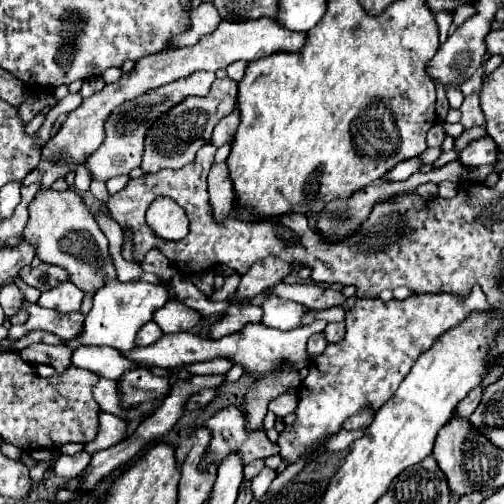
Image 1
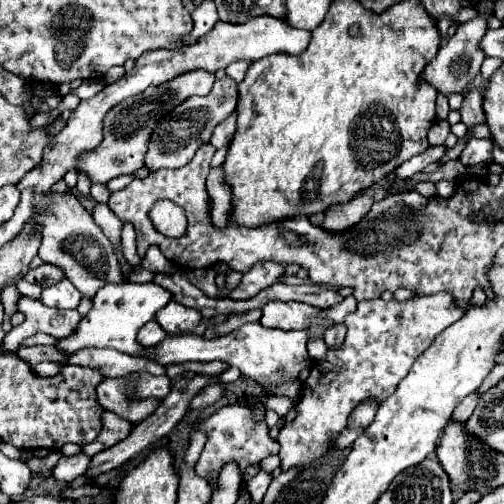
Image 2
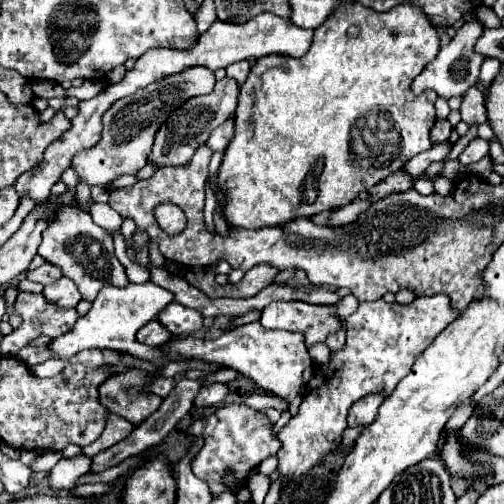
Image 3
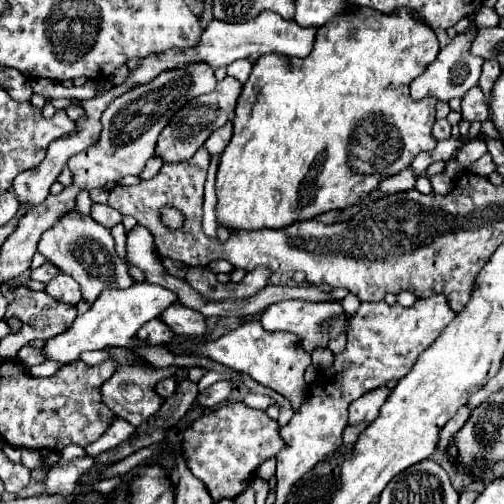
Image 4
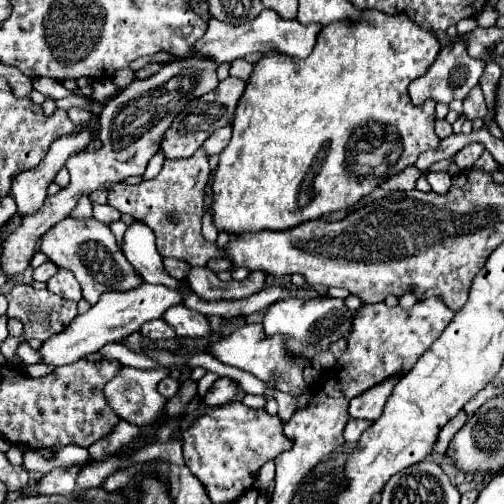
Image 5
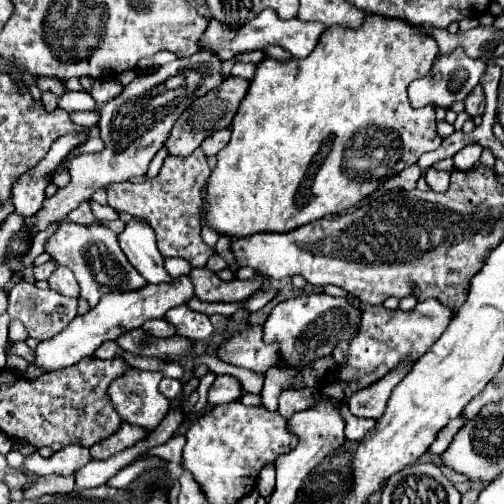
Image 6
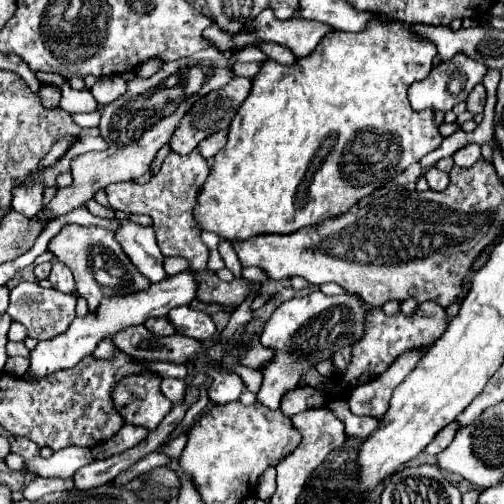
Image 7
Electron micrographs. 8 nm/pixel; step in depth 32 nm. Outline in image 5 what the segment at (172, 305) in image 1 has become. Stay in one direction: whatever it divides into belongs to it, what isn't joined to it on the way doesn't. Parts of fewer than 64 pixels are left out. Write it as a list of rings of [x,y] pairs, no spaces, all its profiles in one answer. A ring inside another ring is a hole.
[[[184,304],[168,308],[168,312],[164,314],[164,320],[172,324],[172,328],[176,330],[176,336],[180,338],[186,338],[186,336],[188,338],[210,338],[212,334],[208,318],[200,312],[186,308]]]

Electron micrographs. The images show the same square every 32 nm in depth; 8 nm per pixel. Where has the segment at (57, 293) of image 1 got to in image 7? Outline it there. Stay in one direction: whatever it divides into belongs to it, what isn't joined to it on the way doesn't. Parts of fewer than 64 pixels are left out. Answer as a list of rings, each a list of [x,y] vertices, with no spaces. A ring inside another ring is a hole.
[[[56,258],[52,260],[52,272],[50,272],[50,278],[48,278],[48,280],[52,282],[52,286],[54,286],[56,290],[60,290],[60,292],[64,292],[64,294],[70,294],[70,292],[76,290],[72,272],[68,270],[66,264],[62,264],[62,262],[56,260]]]

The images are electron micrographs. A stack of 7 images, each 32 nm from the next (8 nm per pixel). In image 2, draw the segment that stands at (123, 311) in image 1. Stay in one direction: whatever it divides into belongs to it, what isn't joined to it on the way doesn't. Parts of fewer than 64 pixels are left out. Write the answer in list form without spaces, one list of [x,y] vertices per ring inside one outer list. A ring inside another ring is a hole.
[[[124,282],[122,286],[106,284],[94,296],[94,306],[90,308],[88,316],[84,316],[78,322],[76,330],[70,336],[58,338],[54,346],[64,356],[72,356],[74,352],[78,352],[82,348],[114,348],[118,352],[144,358],[146,356],[146,348],[144,346],[136,346],[136,332],[146,322],[150,322],[154,318],[154,314],[160,308],[164,308],[170,300],[172,300],[172,294],[168,290],[164,290],[164,288],[160,288],[154,282],[148,282],[148,284]]]

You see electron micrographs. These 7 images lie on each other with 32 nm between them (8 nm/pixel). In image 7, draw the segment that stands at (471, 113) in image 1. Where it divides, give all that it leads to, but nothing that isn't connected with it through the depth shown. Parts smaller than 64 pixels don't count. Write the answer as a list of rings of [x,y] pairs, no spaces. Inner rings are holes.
[[[478,84],[478,86],[470,92],[470,96],[468,96],[468,100],[466,100],[466,106],[468,106],[468,110],[470,110],[472,114],[480,114],[480,112],[484,110],[484,102],[486,102],[486,88],[484,88],[484,84]]]

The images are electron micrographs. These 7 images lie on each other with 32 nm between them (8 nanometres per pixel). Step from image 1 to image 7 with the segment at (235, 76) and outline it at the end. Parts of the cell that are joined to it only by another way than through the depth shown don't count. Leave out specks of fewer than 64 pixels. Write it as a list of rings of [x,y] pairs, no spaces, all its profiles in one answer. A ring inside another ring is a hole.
[[[250,62],[250,64],[236,64],[236,76],[246,76],[246,78],[254,78],[260,72],[260,62]]]

